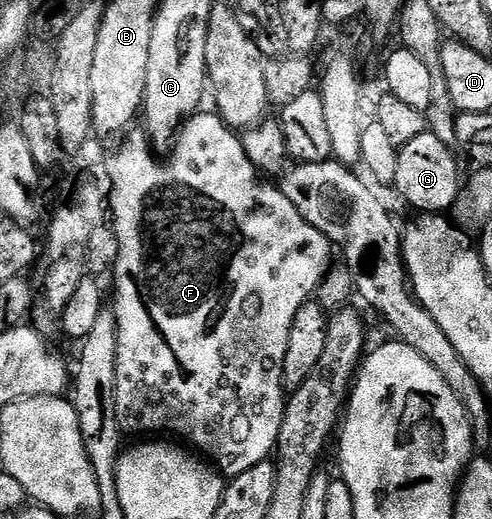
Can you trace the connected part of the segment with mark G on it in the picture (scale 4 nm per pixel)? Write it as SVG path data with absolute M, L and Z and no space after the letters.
M430 131L417 135L417 139L409 139L398 150L396 159L396 177L394 191L400 193L413 208L419 209L423 215L439 215L456 204L461 192L461 177L457 171L459 165L455 162L452 146L437 139Z

